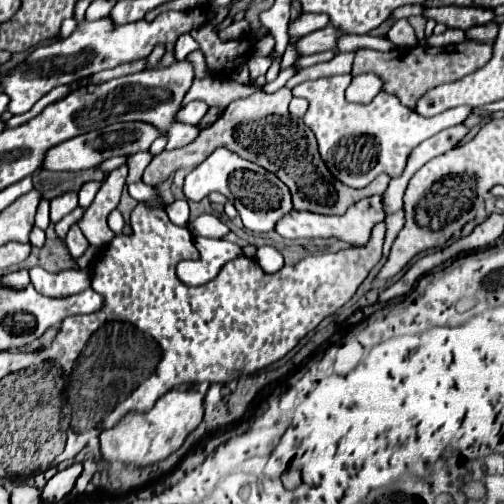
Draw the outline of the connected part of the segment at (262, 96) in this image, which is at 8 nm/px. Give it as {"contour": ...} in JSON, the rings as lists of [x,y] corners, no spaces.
{"contour":[[[284,87],[272,95],[266,95],[264,91],[254,91],[246,99],[232,101],[214,125],[200,131],[196,141],[192,141],[180,149],[162,151],[160,155],[156,155],[152,159],[152,163],[144,169],[144,177],[142,177],[144,183],[160,185],[180,167],[192,169],[192,167],[200,165],[216,147],[226,147],[226,149],[238,153],[240,157],[268,169],[280,181],[284,181],[284,185],[288,185],[288,189],[290,189],[292,203],[294,203],[296,211],[312,211],[312,213],[320,213],[320,215],[342,215],[356,201],[360,201],[368,195],[374,195],[374,193],[382,195],[390,183],[388,175],[378,175],[364,189],[352,189],[352,187],[340,183],[330,173],[330,169],[326,167],[326,163],[322,161],[322,157],[318,153],[314,133],[300,119],[294,119],[288,113],[290,99],[292,99],[292,93],[290,93],[290,89]]]}

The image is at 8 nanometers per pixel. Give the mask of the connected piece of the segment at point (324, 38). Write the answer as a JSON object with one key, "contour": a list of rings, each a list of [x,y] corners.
{"contour":[[[328,25],[328,27],[322,29],[322,31],[308,33],[308,35],[300,37],[300,41],[298,41],[294,47],[296,47],[302,55],[312,55],[312,53],[318,53],[318,51],[334,49],[338,37],[342,37],[342,33],[340,33],[336,27]]]}

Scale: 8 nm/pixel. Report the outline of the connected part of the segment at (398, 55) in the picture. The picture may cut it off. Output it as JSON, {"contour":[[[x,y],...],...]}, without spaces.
{"contour":[[[486,23],[486,25],[478,25],[478,27],[468,29],[466,41],[456,43],[456,45],[448,45],[448,47],[424,47],[424,45],[396,47],[386,53],[374,51],[374,49],[358,49],[354,65],[352,65],[352,75],[366,73],[366,71],[380,73],[380,77],[384,77],[384,81],[386,81],[384,91],[396,95],[402,101],[402,105],[414,109],[416,99],[422,97],[428,89],[432,89],[440,83],[456,81],[468,73],[474,73],[476,69],[484,67],[492,57],[496,33],[498,33],[498,25]]]}

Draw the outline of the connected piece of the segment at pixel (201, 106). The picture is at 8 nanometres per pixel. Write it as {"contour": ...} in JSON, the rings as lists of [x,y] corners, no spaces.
{"contour":[[[192,101],[176,113],[176,121],[178,123],[198,123],[206,111],[208,111],[208,105],[204,101]]]}

